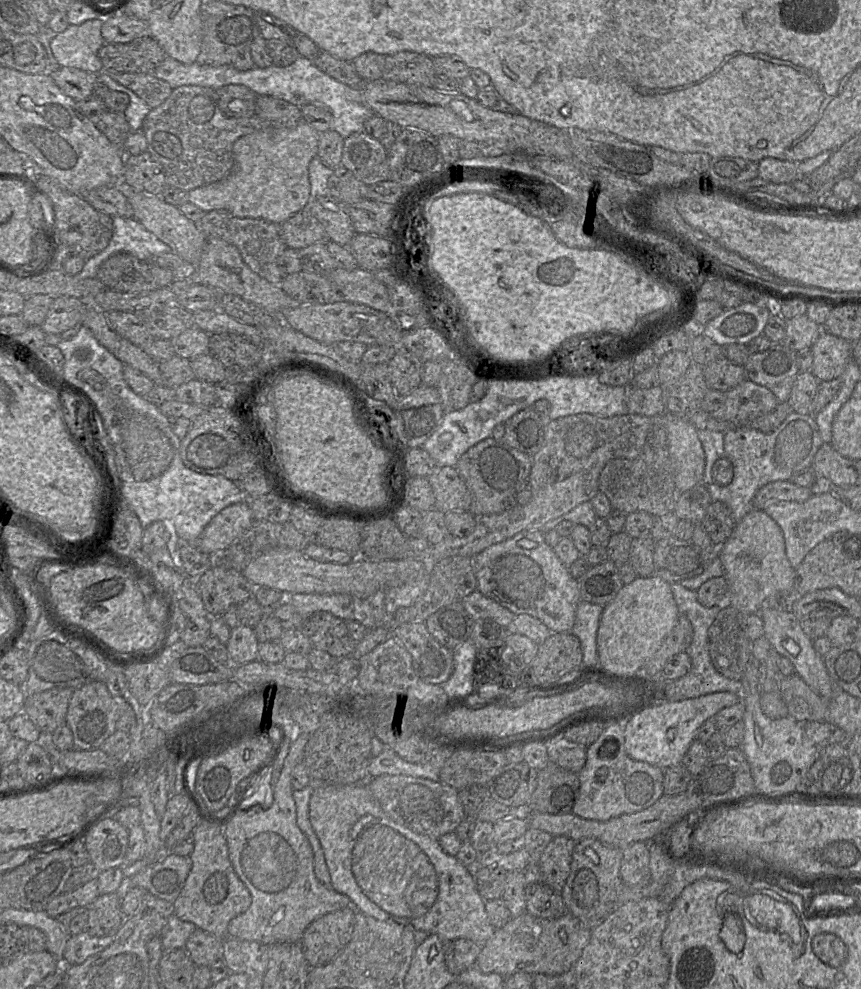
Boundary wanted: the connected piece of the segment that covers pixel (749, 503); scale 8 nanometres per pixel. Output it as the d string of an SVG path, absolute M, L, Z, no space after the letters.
M795 411L769 433L749 426L728 429L724 433L724 456L731 461L734 476L726 486L715 482L706 485L711 500L725 502L736 523L739 522L754 509L753 499L761 487L774 481L790 480L799 471L812 467L814 457L823 443L814 415Z

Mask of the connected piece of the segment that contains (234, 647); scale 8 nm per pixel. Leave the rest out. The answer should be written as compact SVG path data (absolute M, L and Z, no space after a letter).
M239 625L232 628L225 645L232 665L241 665L258 659L258 639L251 627Z

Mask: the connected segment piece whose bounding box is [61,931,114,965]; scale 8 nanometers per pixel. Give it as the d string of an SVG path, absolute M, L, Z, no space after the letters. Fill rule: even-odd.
M86 931L72 935L66 943L61 963L63 965L81 964L87 958L103 951L113 940L113 936L92 936Z

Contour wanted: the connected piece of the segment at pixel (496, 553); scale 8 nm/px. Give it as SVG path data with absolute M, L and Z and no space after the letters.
M541 530L522 531L511 538L489 546L482 552L472 557L472 567L477 580L477 590L485 597L497 602L502 607L511 611L514 615L528 614L540 620L552 633L571 632L575 621L576 609L578 603L581 601L579 582L571 576L569 568L562 563L553 548L547 545L544 540L544 533Z

